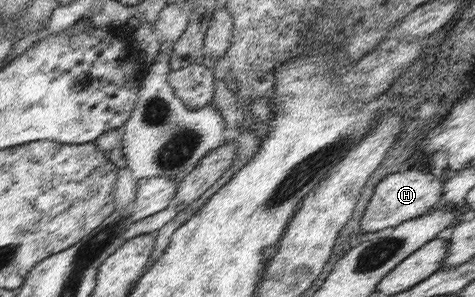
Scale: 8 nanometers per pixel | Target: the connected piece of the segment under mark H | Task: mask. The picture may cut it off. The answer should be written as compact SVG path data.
M420 169L412 172L396 172L386 176L376 185L375 192L362 218L362 232L375 233L388 228L397 227L401 222L426 215L436 207L444 190L444 177L430 174L431 170Z

